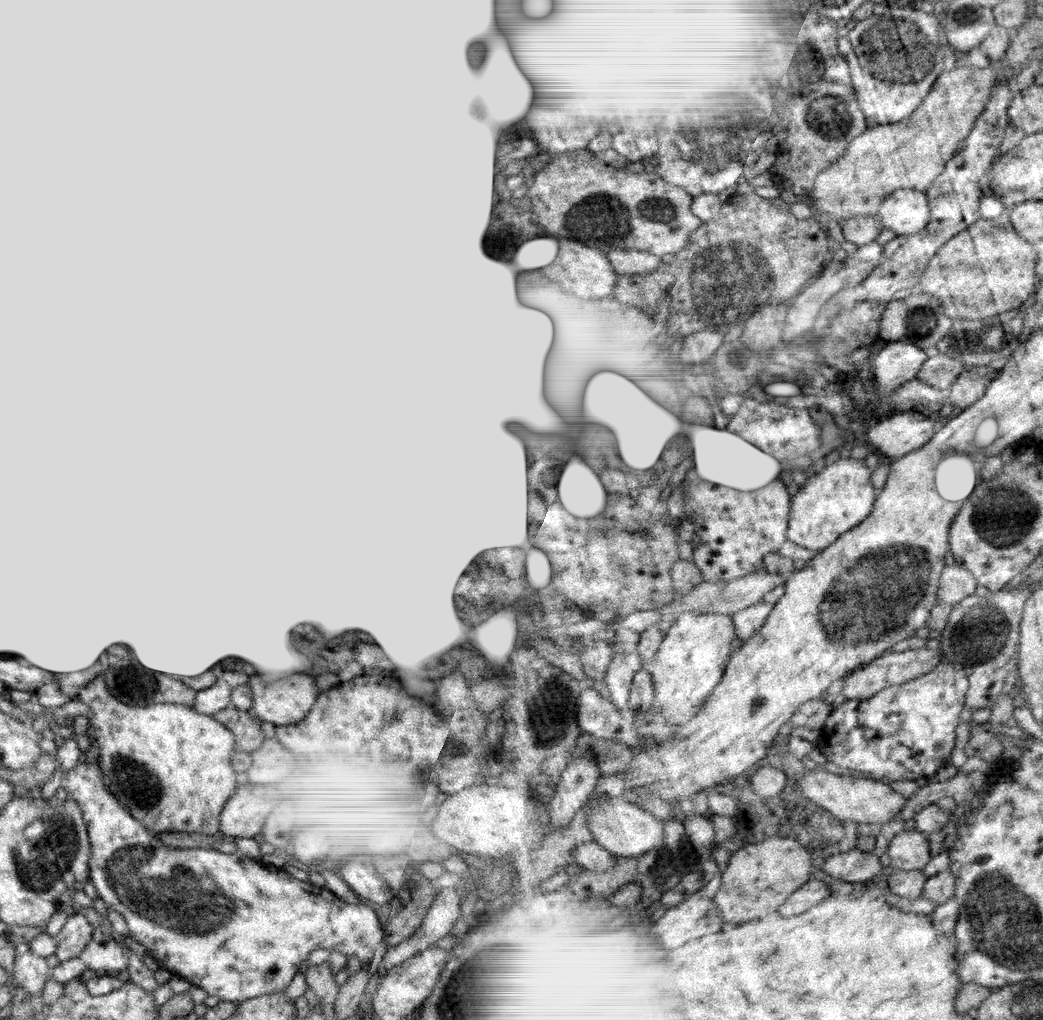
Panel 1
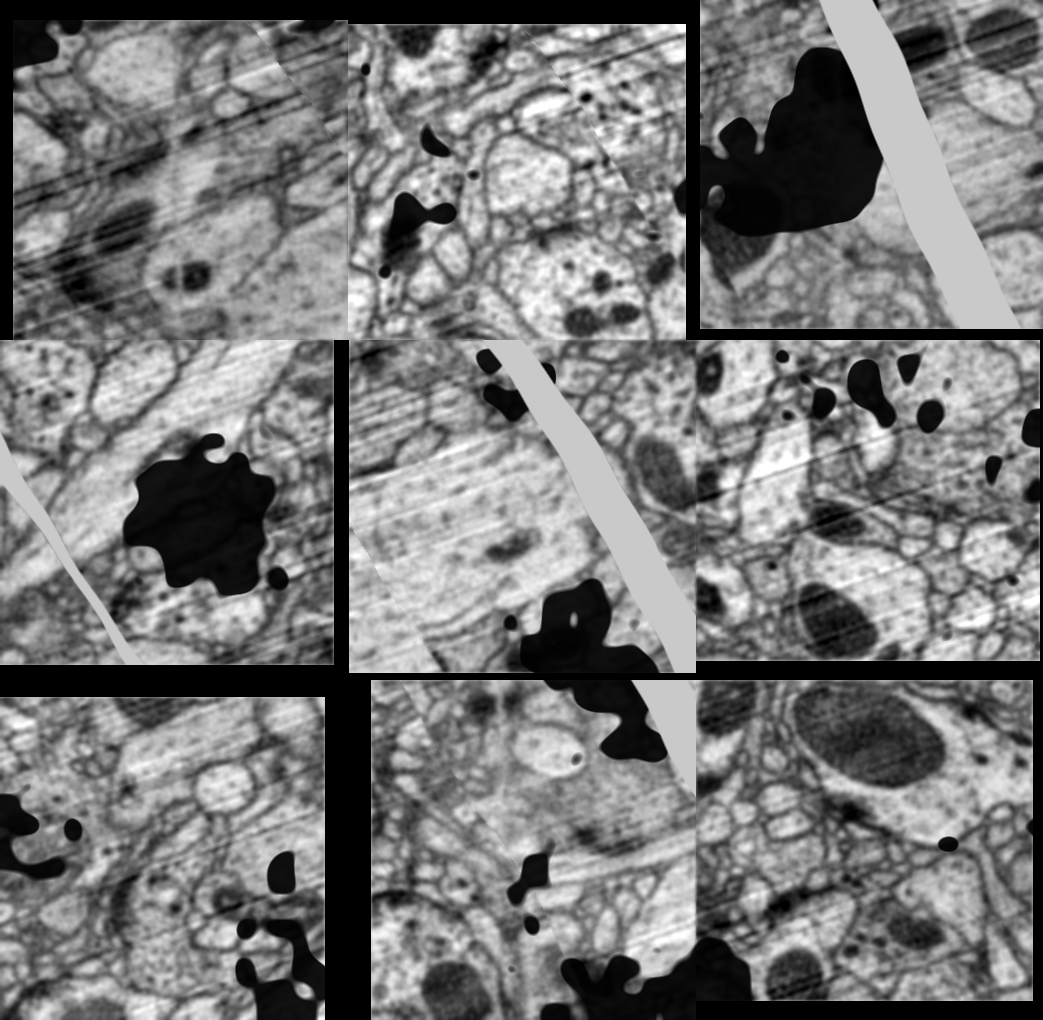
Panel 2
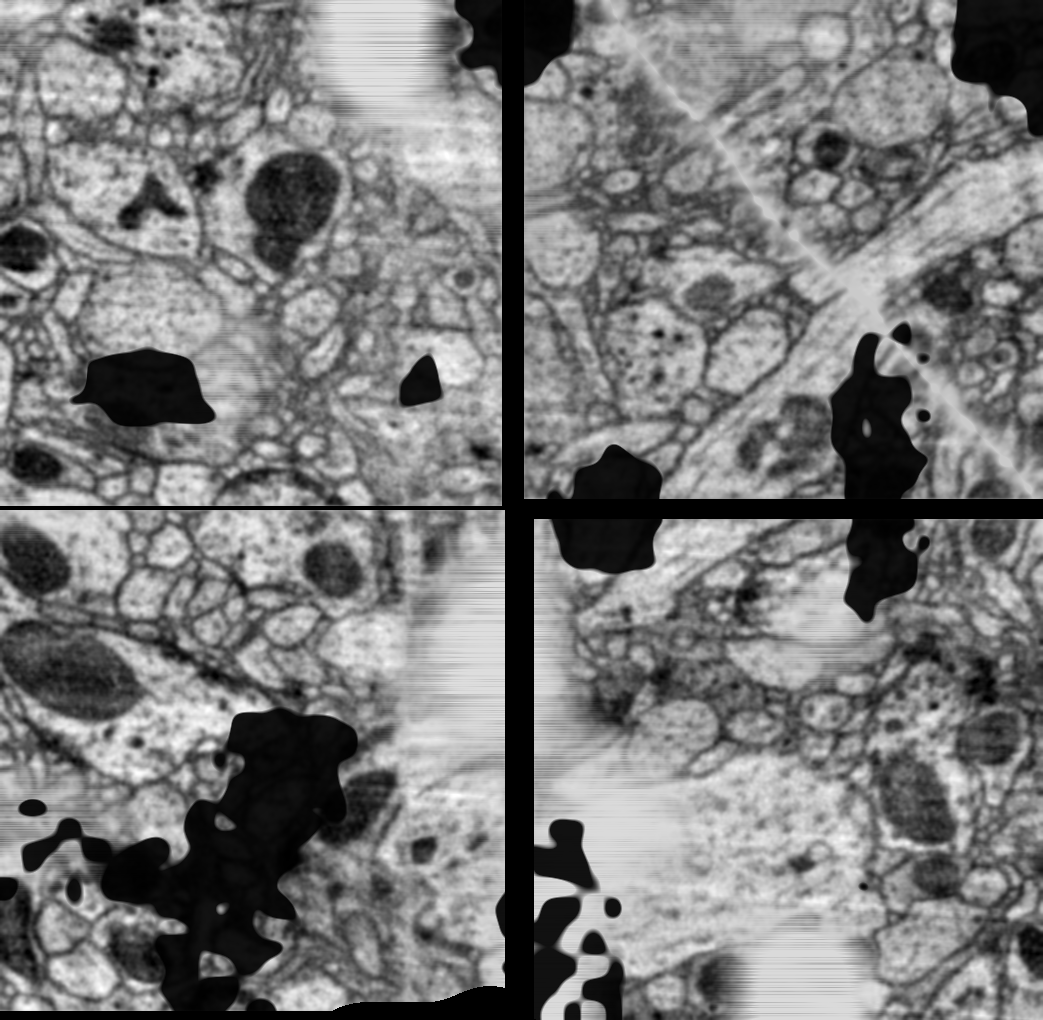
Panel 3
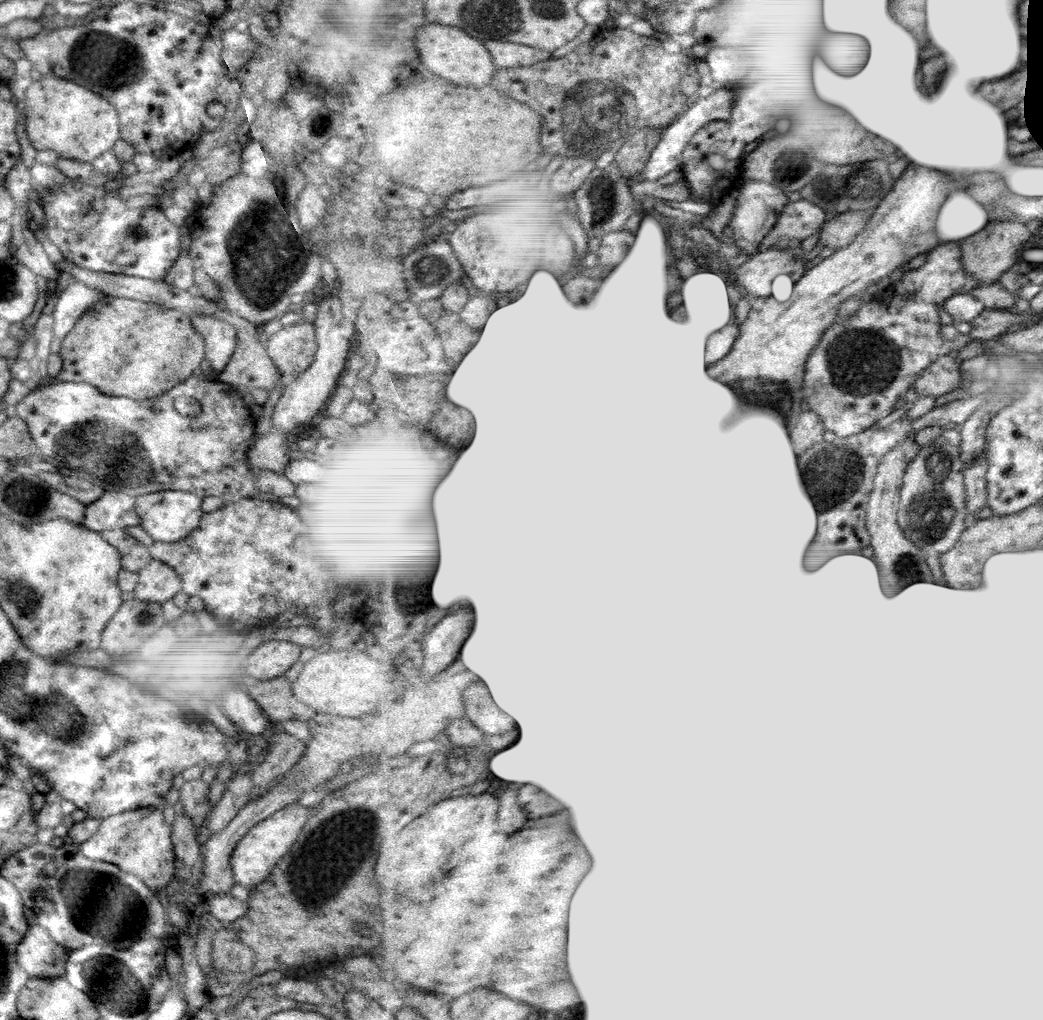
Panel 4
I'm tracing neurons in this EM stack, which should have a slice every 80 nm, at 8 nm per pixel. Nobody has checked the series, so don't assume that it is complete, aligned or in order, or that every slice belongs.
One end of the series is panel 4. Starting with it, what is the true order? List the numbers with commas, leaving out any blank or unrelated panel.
4, 1, 3, 2

